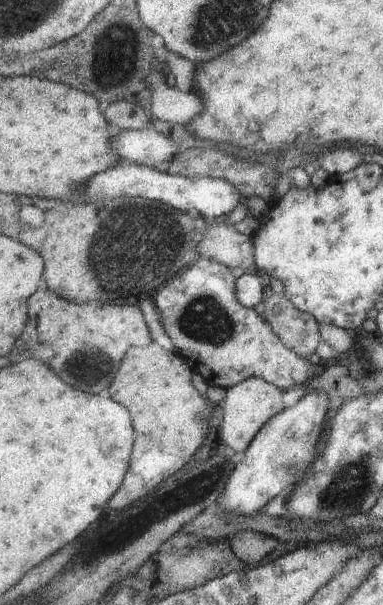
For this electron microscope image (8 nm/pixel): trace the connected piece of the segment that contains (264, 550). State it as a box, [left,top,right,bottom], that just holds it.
[227,530,280,567]

